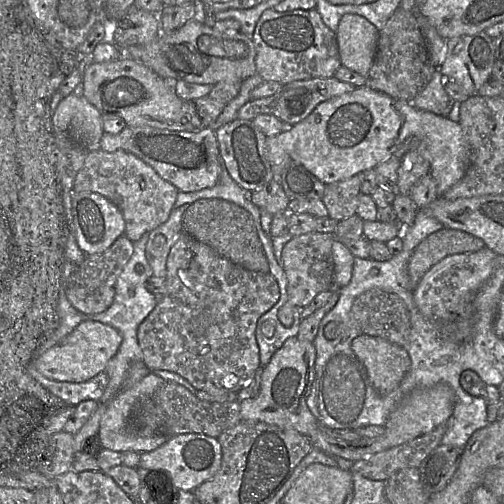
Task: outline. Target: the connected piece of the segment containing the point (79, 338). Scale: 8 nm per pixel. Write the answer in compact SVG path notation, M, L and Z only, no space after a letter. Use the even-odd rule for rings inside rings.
M86 320L81 322L71 333L69 333L61 342L59 342L58 344L56 344L55 346L50 347L49 349L47 349L45 352L43 352L41 355L39 356L35 356L32 360L32 362L29 365L29 370L28 372L30 372L30 368L34 368L36 371L38 371L40 374L42 374L43 376L52 379L52 380L56 380L56 381L61 381L61 382L85 382L90 380L91 378L95 377L96 375L102 373L105 371L105 368L109 362L109 360L117 353L120 345L122 342L122 336L119 333L118 330L116 330L115 328L113 328L110 325L101 323L99 321L93 321L93 320Z

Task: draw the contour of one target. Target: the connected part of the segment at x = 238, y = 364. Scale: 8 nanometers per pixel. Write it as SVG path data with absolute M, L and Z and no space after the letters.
M184 231L170 249L166 269L163 299L138 328L138 343L144 363L150 371L175 372L196 389L209 394L239 392L250 382L260 366L256 325L258 319L279 300L277 280L270 272L254 272L233 263Z

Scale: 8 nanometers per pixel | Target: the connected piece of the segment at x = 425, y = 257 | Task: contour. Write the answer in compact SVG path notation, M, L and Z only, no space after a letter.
M442 228L422 240L408 263L408 274L415 290L423 276L447 256L476 252L485 247L482 239L467 232Z

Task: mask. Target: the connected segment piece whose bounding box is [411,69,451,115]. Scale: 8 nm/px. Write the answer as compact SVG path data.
M436 69L429 83L411 101L411 104L421 110L441 115L450 105L451 100L444 88L445 80L440 70Z

